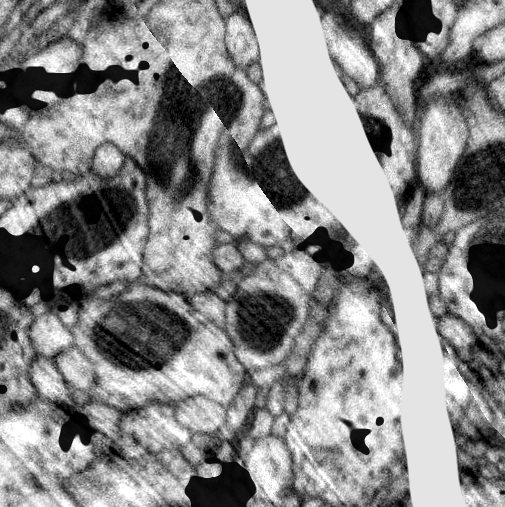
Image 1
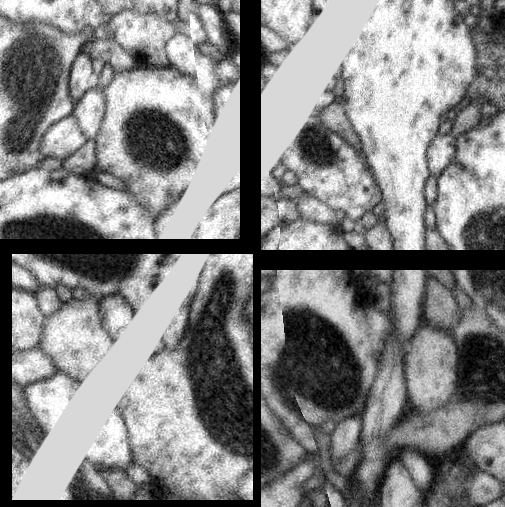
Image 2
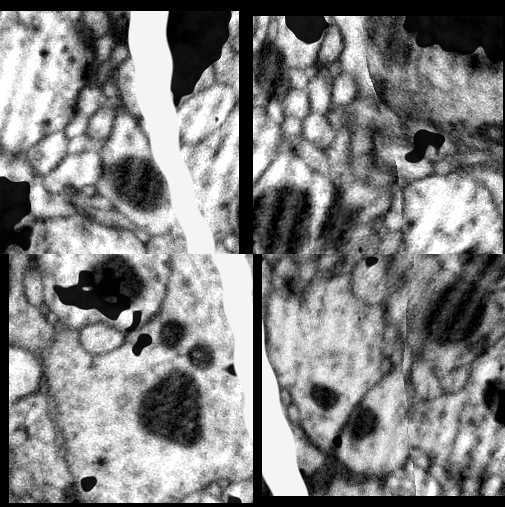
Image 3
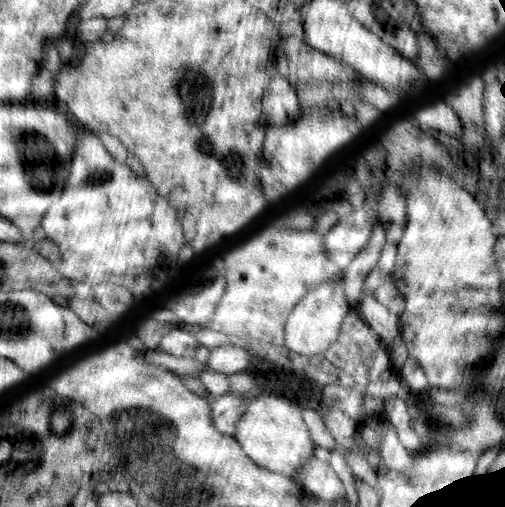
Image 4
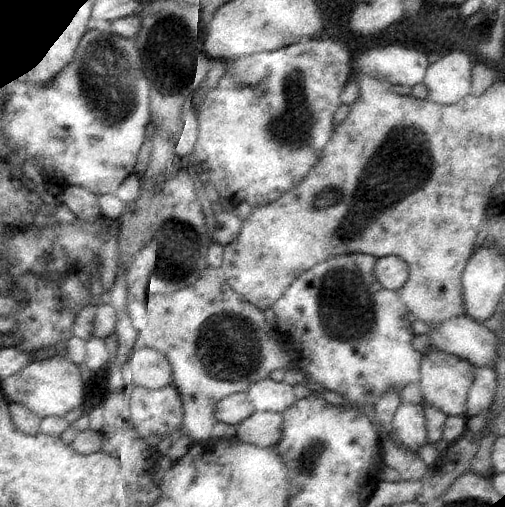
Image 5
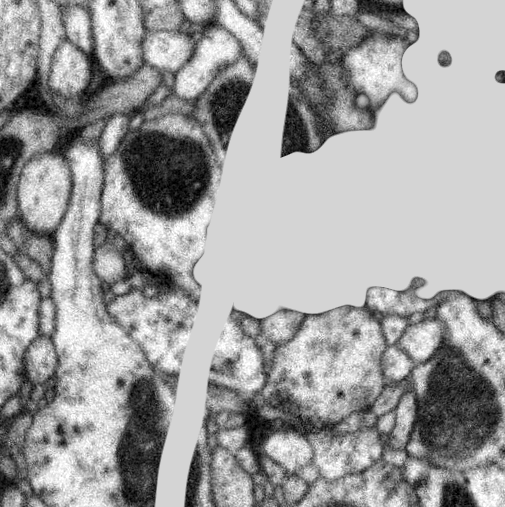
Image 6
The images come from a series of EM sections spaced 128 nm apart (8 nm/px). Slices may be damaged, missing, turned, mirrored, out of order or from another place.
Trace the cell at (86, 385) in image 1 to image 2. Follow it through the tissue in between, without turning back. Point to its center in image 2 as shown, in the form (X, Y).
(89, 109)

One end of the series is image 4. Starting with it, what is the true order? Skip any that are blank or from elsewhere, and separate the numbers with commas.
4, 3, 5, 1, 2, 6

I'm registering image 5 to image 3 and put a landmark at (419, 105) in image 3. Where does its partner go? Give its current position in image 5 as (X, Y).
(23, 240)

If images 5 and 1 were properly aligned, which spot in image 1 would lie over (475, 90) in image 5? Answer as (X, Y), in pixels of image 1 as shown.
(225, 12)

